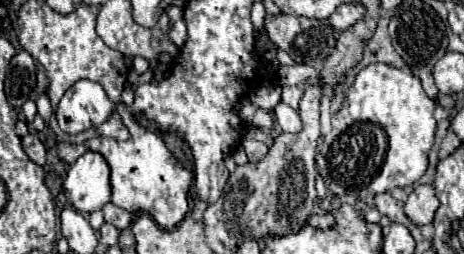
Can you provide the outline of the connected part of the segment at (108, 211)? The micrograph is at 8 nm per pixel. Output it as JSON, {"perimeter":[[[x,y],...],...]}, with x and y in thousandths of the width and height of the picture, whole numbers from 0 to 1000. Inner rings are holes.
{"perimeter":[[[233,795],[233,803],[220,819],[220,835],[224,835],[224,866],[228,866],[233,882],[246,882],[254,906],[276,898],[280,874],[284,874],[284,858],[289,858],[284,835],[263,827],[263,819],[254,819],[254,811],[241,803],[241,795]]]}

